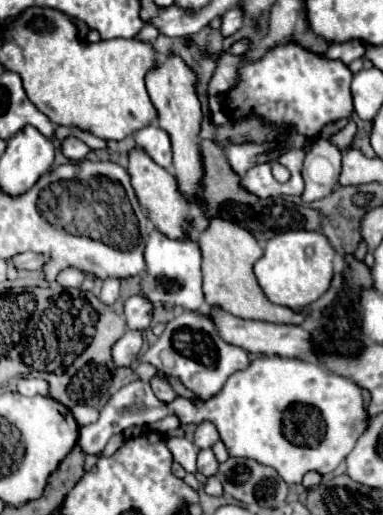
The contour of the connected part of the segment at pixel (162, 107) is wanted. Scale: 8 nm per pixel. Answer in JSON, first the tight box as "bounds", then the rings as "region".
{"bounds":[145,53,203,205],"region":[[[171,53],[167,55],[165,61],[157,63],[151,67],[145,75],[145,85],[151,97],[153,107],[157,109],[157,125],[165,129],[171,137],[171,147],[173,147],[173,167],[175,167],[175,179],[179,185],[179,191],[183,193],[185,199],[189,199],[195,205],[203,205],[201,193],[203,193],[203,155],[199,147],[199,133],[201,133],[201,123],[203,123],[203,111],[201,111],[201,101],[197,97],[197,73],[187,67],[187,63]]]}

